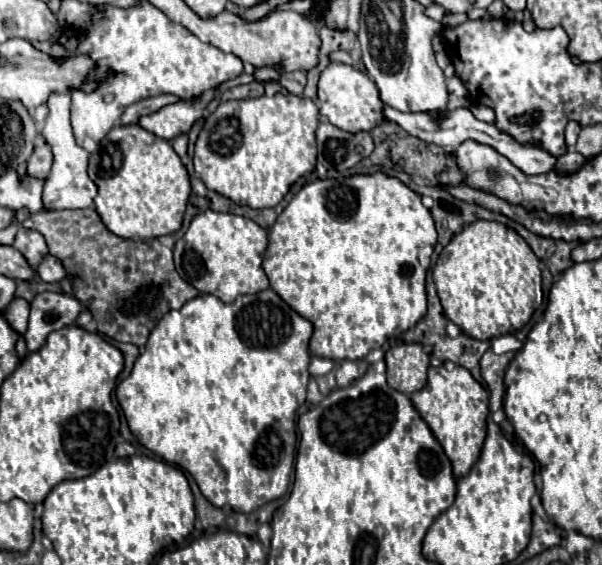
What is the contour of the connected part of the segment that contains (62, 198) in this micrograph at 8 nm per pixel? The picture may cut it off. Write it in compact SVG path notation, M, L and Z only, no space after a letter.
M51 93L47 107L49 113L45 119L45 127L41 131L43 141L53 149L53 165L51 175L47 175L43 183L43 207L49 209L85 209L93 205L93 199L97 195L97 185L87 175L87 159L89 153L75 143L75 137L71 133L69 125L69 107L71 107L71 95Z

